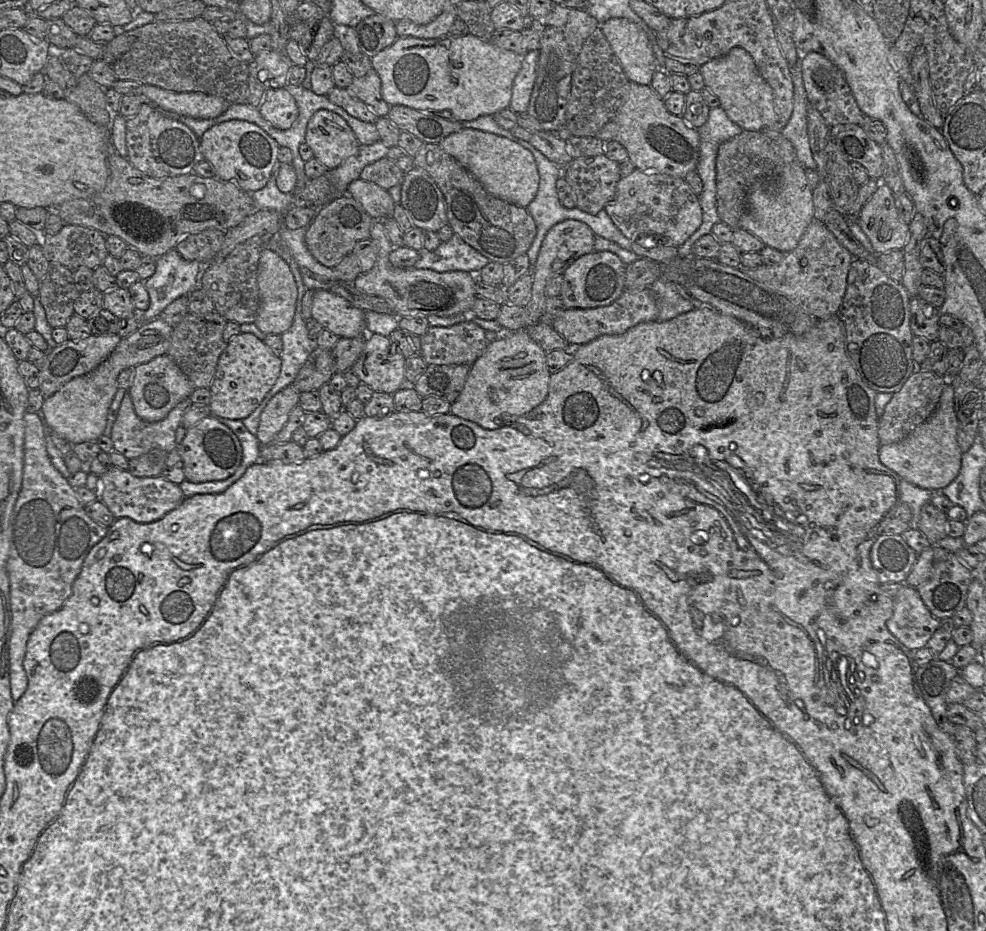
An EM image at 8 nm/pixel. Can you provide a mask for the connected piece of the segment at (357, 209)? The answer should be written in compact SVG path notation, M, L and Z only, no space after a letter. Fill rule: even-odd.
M343 195L318 209L312 222L305 226L305 244L319 263L334 268L352 253L359 241L370 239L373 222L374 219L358 201L349 195Z

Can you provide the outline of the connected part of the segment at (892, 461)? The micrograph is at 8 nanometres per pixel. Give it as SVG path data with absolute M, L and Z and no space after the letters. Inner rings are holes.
M948 382L932 415L903 440L879 447L879 460L901 480L920 488L940 491L959 474L962 452L957 440L958 421L954 408L954 390Z

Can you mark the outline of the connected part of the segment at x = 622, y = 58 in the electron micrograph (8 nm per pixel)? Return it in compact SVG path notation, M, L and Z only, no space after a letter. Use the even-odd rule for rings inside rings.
M611 18L600 27L628 79L651 85L657 61L646 33L624 18Z

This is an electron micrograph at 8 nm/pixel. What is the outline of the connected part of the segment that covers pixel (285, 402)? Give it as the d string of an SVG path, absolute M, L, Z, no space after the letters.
M289 385L275 394L260 416L257 438L262 445L269 444L287 423L291 411L299 404L300 392Z

